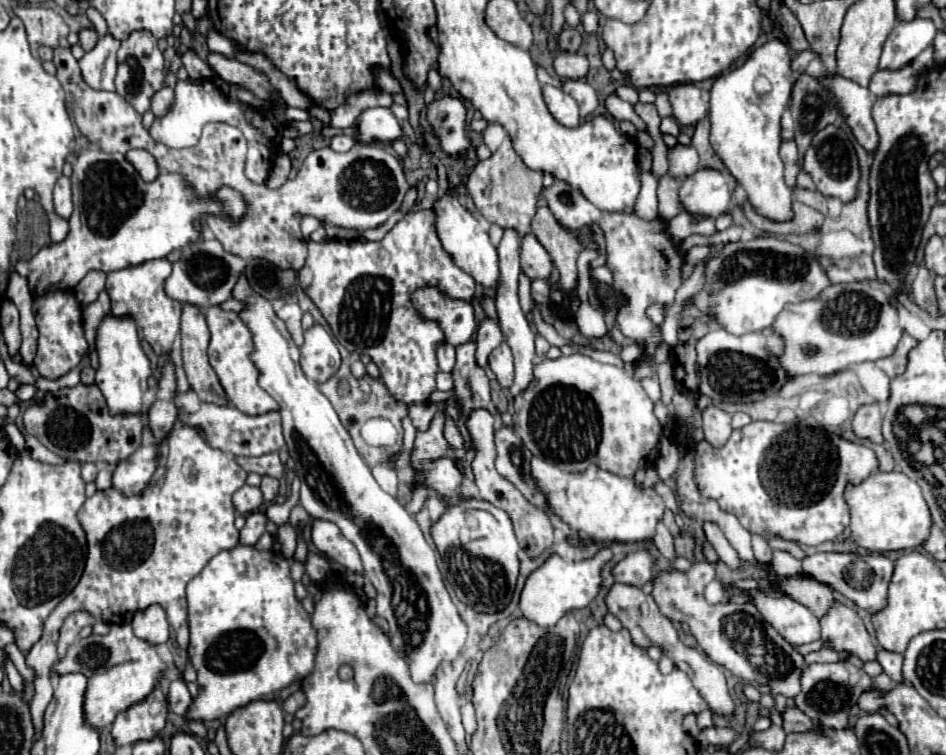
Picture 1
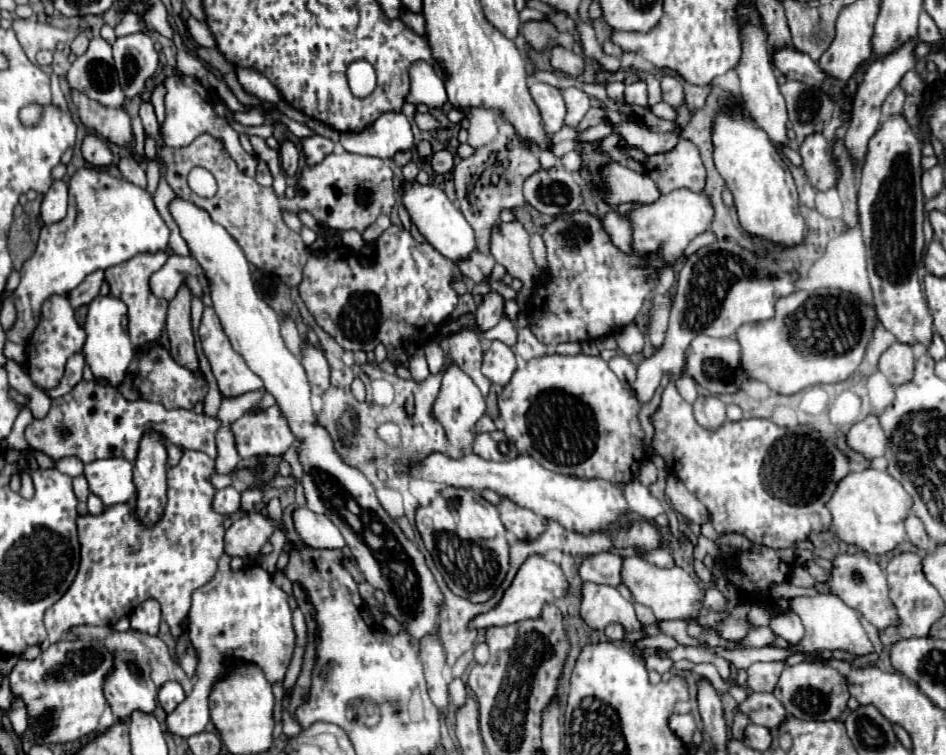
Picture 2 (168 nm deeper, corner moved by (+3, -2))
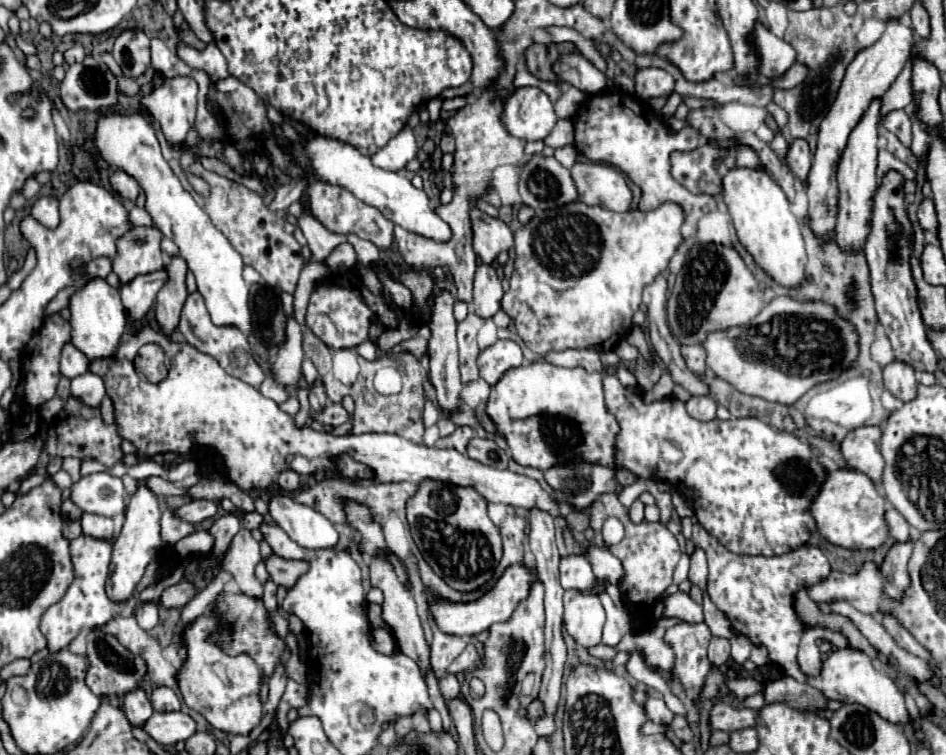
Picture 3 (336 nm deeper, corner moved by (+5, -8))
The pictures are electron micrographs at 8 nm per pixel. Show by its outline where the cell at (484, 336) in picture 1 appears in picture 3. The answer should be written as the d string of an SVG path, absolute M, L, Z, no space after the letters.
M481 264L475 274L475 290L471 302L473 312L479 318L489 320L501 310L501 298L503 298L503 290L501 290L501 280L495 274L495 268Z

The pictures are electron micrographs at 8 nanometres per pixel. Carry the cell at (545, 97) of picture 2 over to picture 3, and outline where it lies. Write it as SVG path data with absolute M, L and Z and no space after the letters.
M535 86L517 88L503 106L505 128L523 140L545 140L557 120L553 102Z

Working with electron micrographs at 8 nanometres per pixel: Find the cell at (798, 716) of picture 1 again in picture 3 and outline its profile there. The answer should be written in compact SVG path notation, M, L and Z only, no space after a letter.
M717 702L711 708L711 728L735 732L743 728L753 728L757 724L759 710L755 708L737 708L727 702Z

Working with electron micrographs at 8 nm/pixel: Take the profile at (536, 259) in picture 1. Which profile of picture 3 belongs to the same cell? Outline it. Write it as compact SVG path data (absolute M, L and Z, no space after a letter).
M481 210L471 212L473 220L473 248L483 264L493 264L501 252L511 252L515 236L509 224L491 218Z

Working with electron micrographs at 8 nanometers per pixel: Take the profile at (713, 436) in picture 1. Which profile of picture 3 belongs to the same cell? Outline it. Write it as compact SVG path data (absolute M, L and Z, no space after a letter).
M691 396L691 400L687 402L687 414L695 420L709 422L715 418L715 412L717 412L717 404L709 396Z

